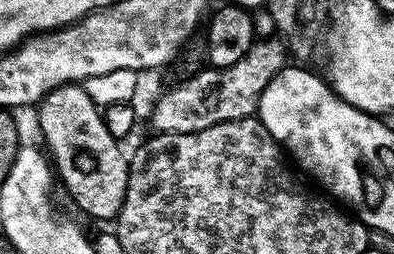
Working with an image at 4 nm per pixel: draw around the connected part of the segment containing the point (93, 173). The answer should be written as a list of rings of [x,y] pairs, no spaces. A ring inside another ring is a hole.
[[[85,85],[56,87],[38,102],[36,111],[38,130],[46,141],[45,149],[71,200],[90,218],[117,219],[124,204],[124,192],[128,190],[130,164],[118,147],[121,146],[119,139],[109,131],[103,111],[88,96]]]

